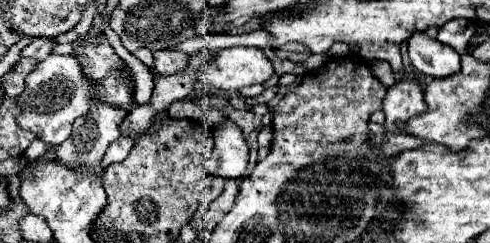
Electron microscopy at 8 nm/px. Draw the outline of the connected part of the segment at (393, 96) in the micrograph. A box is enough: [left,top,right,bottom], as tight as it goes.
[384,78,426,134]

